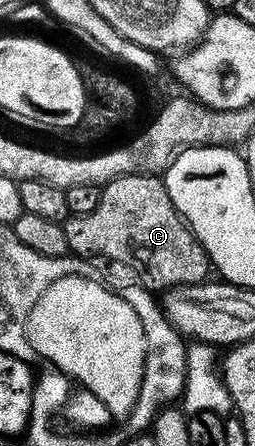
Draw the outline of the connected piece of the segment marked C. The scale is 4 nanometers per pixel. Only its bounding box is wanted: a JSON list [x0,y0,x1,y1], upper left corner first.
[61,173,211,291]

